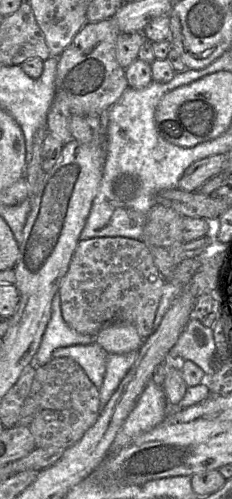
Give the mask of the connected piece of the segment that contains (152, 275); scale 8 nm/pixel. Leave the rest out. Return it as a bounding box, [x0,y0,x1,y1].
[59,236,164,339]

